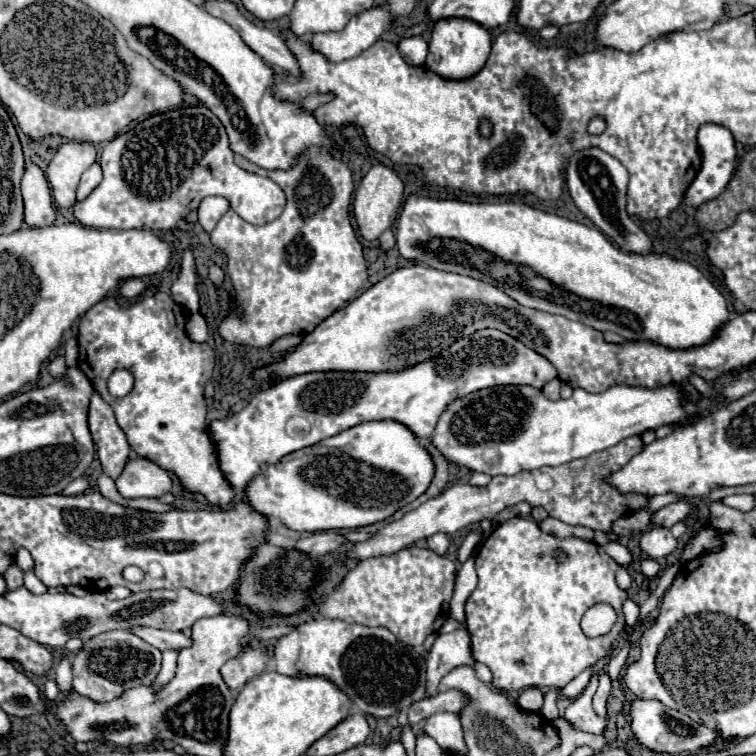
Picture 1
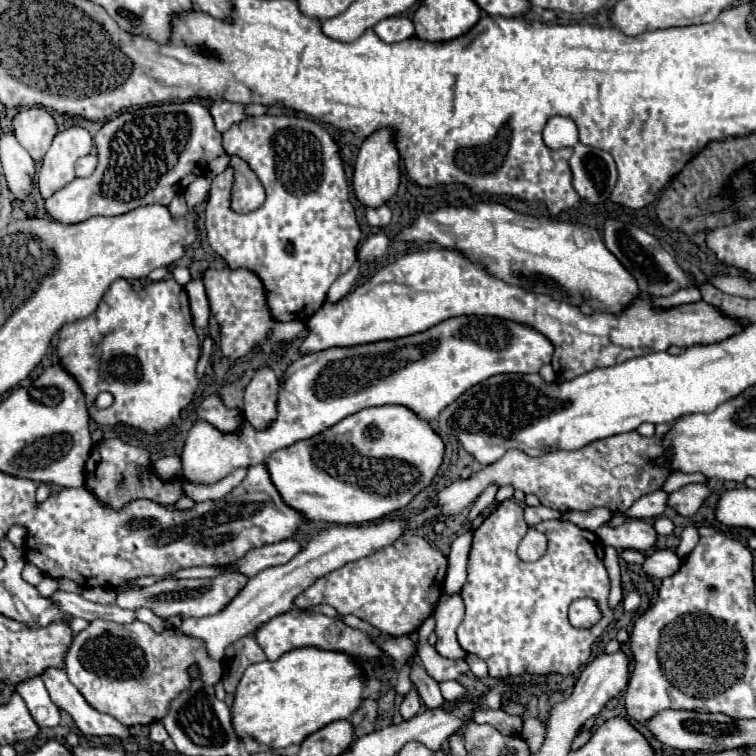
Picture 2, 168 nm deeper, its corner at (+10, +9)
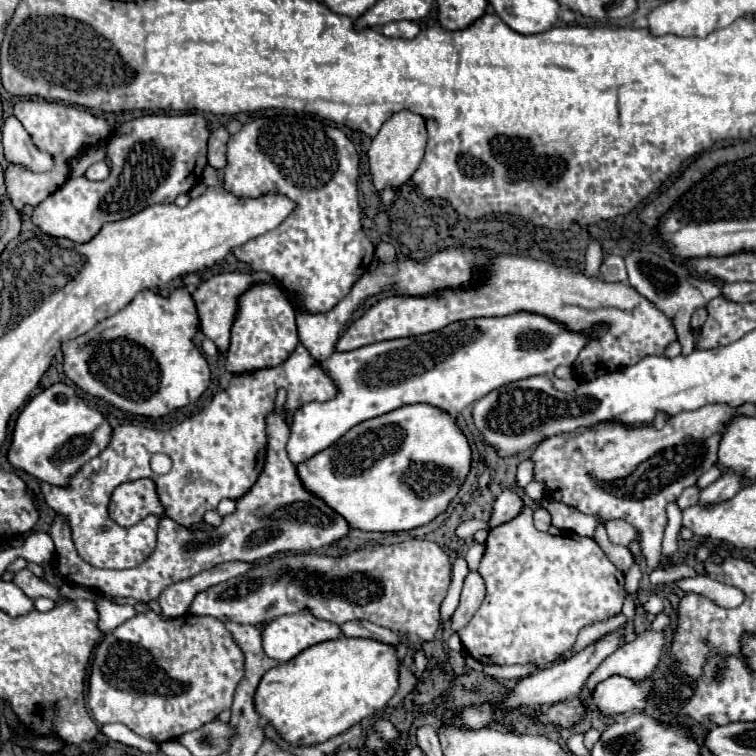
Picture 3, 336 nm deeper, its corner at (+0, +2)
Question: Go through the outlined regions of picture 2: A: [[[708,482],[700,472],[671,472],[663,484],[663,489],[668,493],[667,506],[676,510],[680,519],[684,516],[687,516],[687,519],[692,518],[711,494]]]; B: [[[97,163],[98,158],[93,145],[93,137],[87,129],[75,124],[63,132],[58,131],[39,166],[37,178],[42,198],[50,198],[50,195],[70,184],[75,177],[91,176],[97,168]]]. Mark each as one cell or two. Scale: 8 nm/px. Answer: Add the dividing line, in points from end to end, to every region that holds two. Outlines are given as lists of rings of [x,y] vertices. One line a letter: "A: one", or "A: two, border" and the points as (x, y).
A: two, border (707, 483), (687, 483), (668, 494)
B: two, border (93, 147), (75, 162), (75, 176)

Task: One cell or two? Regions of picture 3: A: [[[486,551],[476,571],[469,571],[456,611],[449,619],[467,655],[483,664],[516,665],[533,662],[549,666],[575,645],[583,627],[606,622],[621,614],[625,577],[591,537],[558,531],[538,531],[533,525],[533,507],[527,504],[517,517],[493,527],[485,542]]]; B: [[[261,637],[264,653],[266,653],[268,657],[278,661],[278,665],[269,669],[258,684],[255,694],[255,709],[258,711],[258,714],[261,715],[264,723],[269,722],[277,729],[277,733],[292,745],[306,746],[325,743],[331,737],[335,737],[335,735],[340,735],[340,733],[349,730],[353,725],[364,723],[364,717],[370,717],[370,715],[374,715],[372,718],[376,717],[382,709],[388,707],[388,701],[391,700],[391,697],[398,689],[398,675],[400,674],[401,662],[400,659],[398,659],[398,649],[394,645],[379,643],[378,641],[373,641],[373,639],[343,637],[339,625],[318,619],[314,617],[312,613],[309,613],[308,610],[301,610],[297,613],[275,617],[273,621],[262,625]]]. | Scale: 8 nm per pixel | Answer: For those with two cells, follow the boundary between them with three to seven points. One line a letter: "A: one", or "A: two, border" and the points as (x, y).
A: two, border (477, 569), (477, 572), (484, 581), (485, 593), (468, 622), (457, 632)
B: two, border (342, 637), (316, 642), (304, 648), (292, 658), (278, 664)

